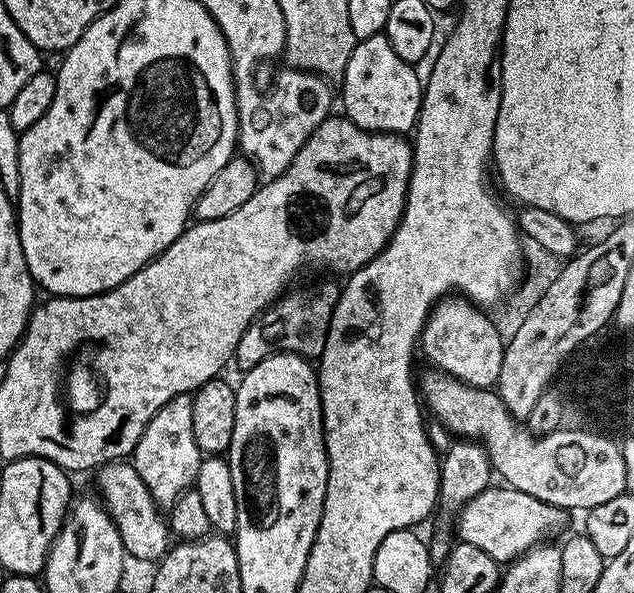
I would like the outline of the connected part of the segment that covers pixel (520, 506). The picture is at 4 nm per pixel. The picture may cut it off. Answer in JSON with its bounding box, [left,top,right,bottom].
[456,485,567,565]

